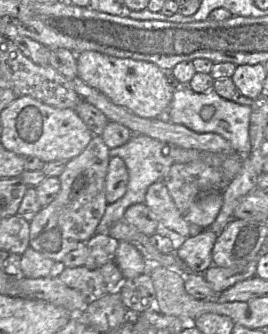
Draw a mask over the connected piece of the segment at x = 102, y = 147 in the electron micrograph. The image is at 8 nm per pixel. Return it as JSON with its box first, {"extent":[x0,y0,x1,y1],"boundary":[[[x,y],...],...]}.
{"extent":[30,135,110,266],"boundary":[[[94,135],[84,151],[67,162],[59,176],[61,189],[55,200],[30,221],[30,247],[58,266],[79,242],[86,242],[96,234],[108,206],[105,182],[110,158],[110,148],[101,137]]]}

